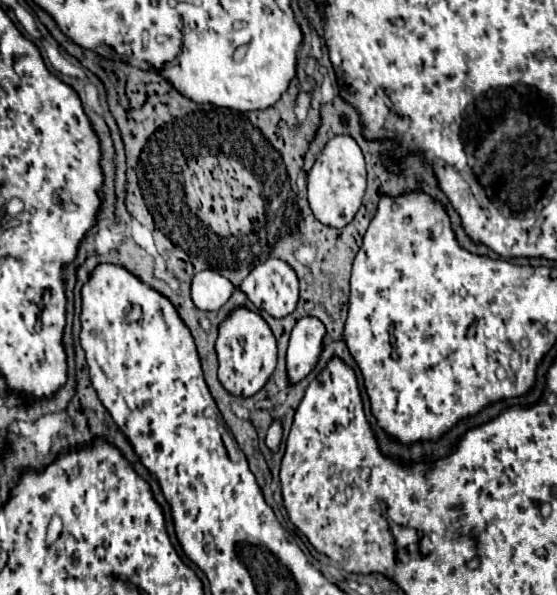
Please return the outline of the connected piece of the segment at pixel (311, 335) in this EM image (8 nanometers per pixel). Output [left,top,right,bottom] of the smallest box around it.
[286,318,324,382]

